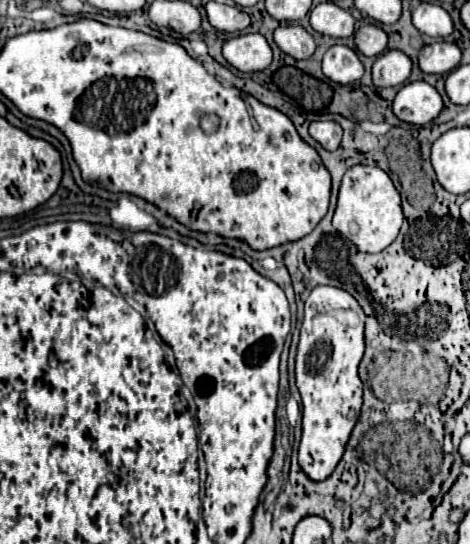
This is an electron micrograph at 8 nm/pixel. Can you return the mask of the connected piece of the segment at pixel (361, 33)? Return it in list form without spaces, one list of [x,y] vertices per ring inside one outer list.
[[[364,24],[354,34],[354,44],[364,56],[378,56],[388,44],[388,36],[374,24]]]

